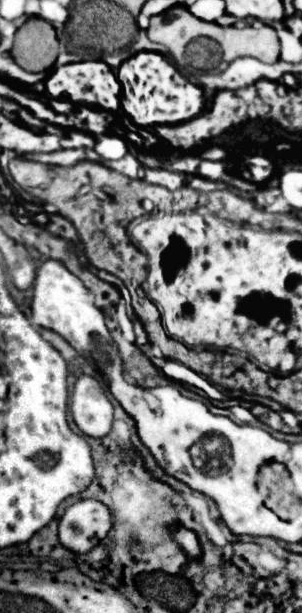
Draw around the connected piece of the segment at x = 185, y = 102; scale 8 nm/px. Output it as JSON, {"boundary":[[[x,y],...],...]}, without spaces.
{"boundary":[[[142,51],[132,55],[120,65],[116,77],[122,85],[120,105],[132,117],[132,121],[140,127],[182,123],[200,115],[204,109],[202,89],[190,83],[188,79],[184,79],[162,53]]]}

